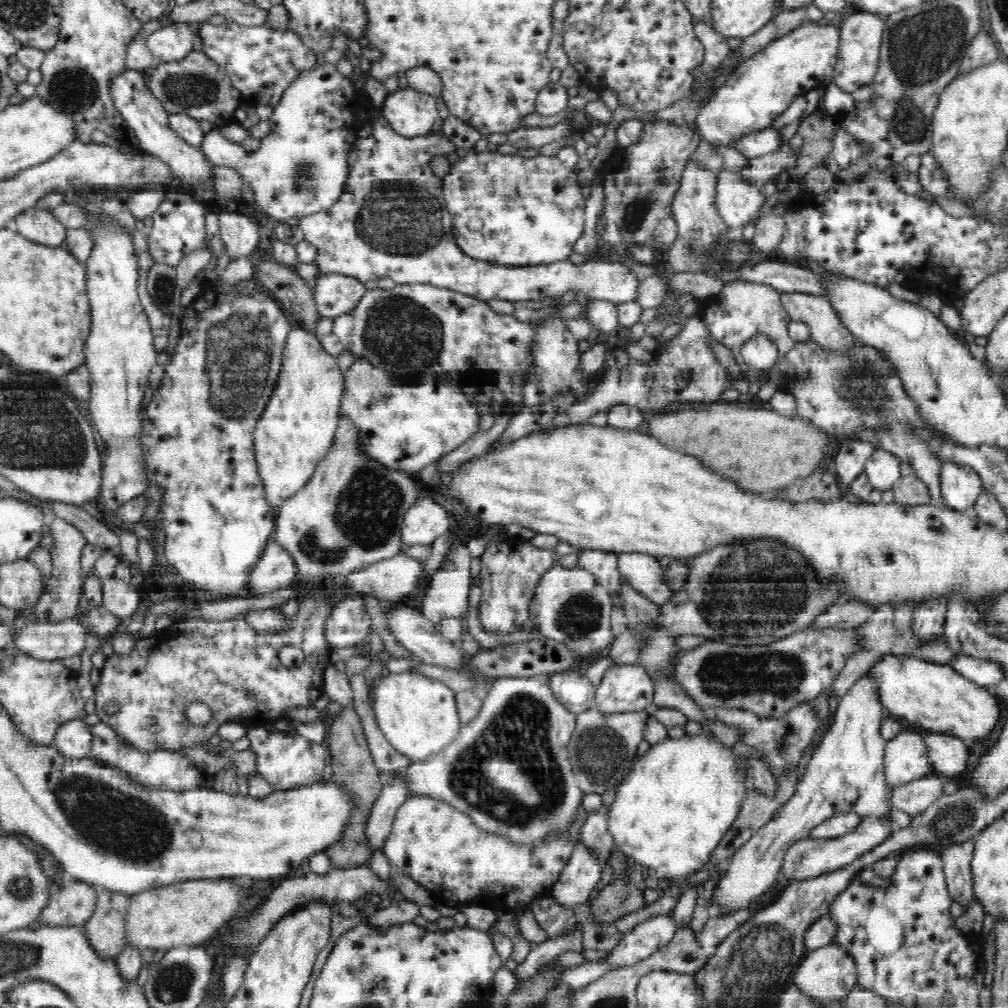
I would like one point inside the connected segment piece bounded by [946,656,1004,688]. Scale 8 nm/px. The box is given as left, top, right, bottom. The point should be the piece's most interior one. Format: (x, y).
(983, 674)

